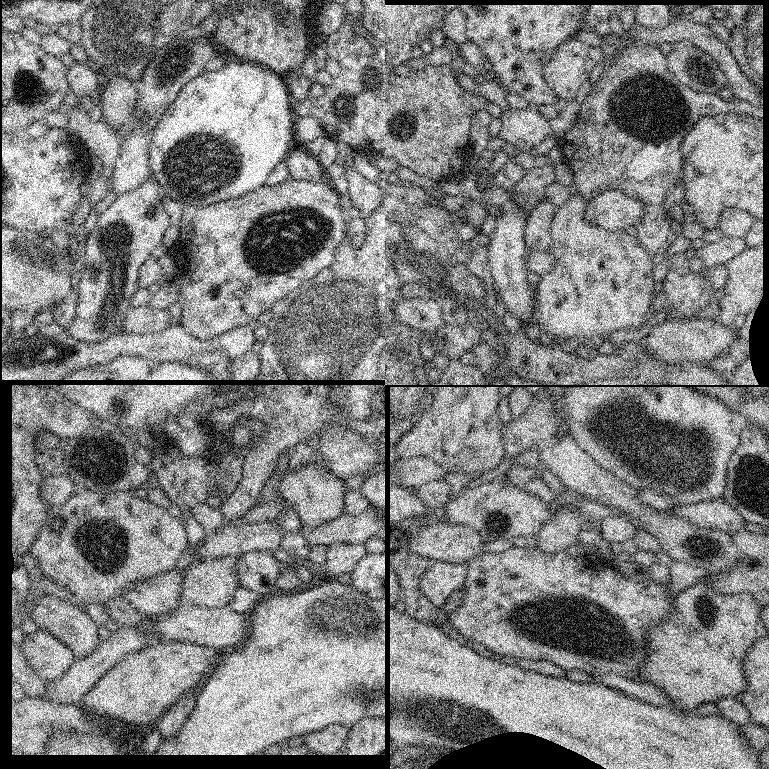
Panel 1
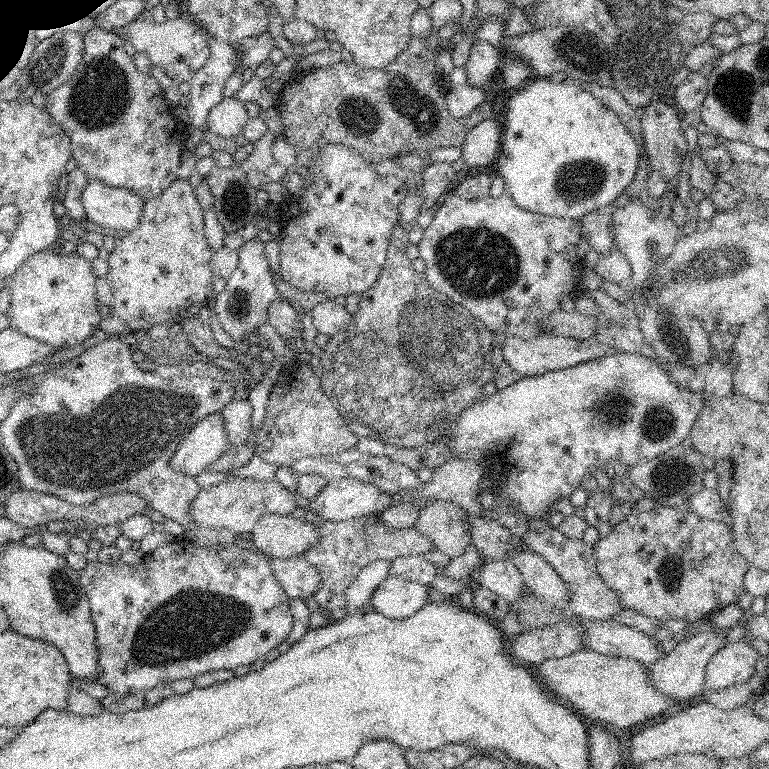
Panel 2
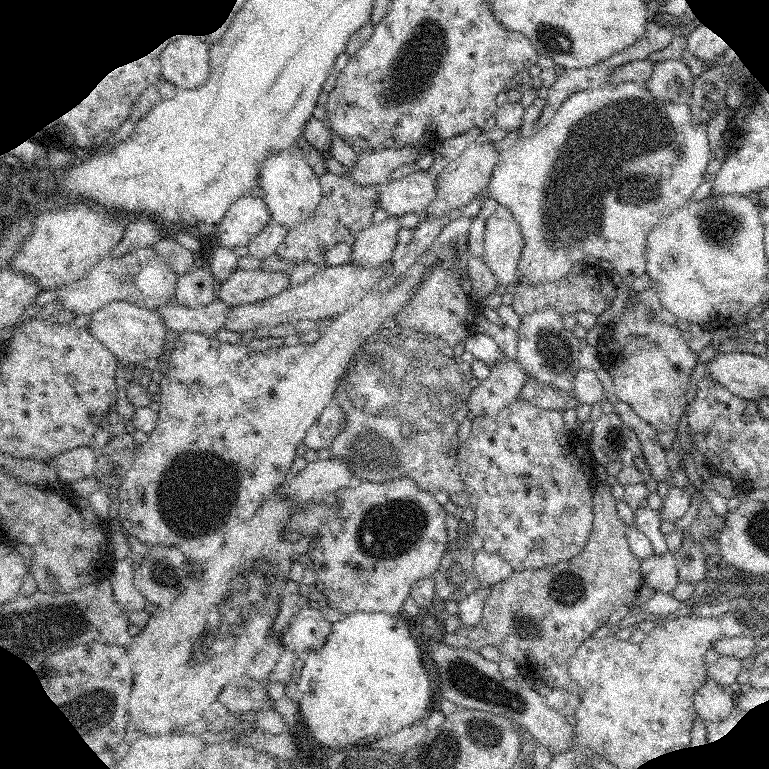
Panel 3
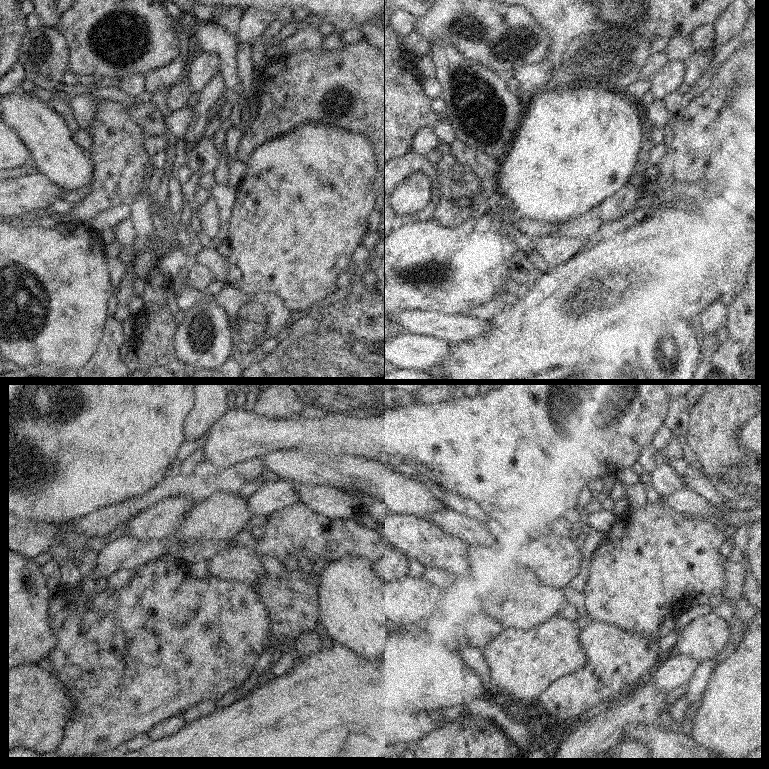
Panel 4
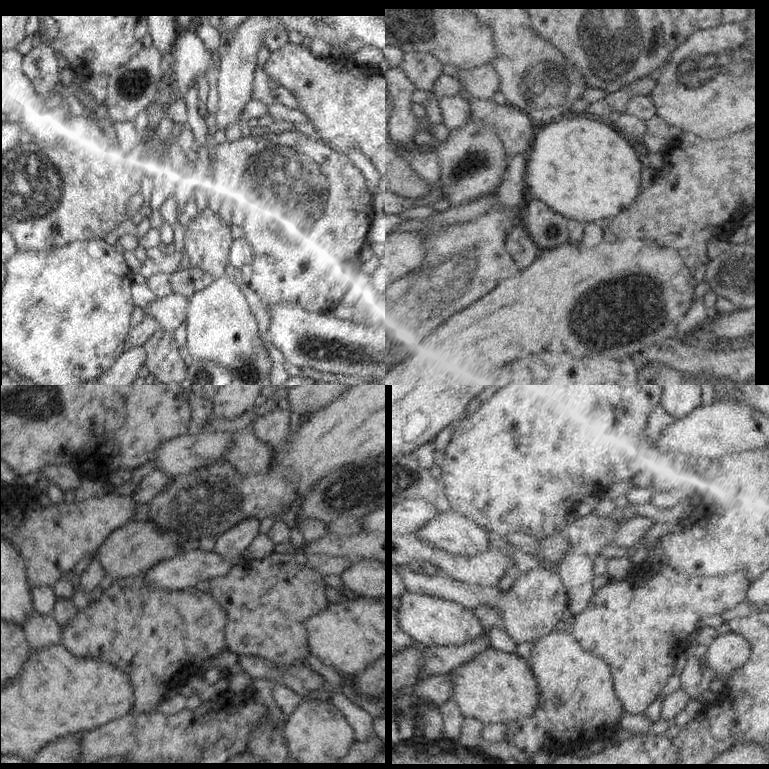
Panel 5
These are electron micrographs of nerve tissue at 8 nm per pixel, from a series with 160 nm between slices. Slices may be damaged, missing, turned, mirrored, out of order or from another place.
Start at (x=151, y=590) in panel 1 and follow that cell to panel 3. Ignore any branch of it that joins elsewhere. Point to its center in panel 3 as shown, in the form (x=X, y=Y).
(x=133, y=335)

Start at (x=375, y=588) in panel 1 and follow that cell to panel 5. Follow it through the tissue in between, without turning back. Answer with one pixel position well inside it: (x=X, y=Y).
(x=428, y=621)

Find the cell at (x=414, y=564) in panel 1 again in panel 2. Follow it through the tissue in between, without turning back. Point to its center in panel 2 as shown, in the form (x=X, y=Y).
(x=346, y=546)

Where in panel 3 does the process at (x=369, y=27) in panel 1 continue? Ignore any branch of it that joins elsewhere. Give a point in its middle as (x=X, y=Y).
(x=636, y=702)

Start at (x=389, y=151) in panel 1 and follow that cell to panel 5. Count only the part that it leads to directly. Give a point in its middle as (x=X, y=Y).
(x=355, y=109)

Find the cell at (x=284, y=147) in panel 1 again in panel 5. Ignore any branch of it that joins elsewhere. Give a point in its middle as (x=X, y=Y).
(x=582, y=168)

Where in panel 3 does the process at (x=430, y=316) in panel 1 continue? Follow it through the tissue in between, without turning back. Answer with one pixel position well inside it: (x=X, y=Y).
(x=499, y=389)

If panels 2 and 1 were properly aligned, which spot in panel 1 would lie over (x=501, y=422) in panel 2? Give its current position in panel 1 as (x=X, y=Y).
(x=276, y=401)

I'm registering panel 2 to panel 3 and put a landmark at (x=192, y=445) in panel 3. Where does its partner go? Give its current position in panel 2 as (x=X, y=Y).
(x=577, y=446)

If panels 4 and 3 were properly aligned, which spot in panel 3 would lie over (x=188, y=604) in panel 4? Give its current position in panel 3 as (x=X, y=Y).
(x=426, y=102)

